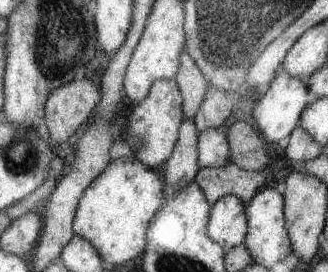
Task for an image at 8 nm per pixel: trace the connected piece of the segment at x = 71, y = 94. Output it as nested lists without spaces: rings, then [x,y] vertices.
[[[87,78],[72,80],[59,87],[47,99],[43,122],[46,134],[56,143],[69,141],[90,119],[92,111],[99,105],[98,101],[100,93]]]

